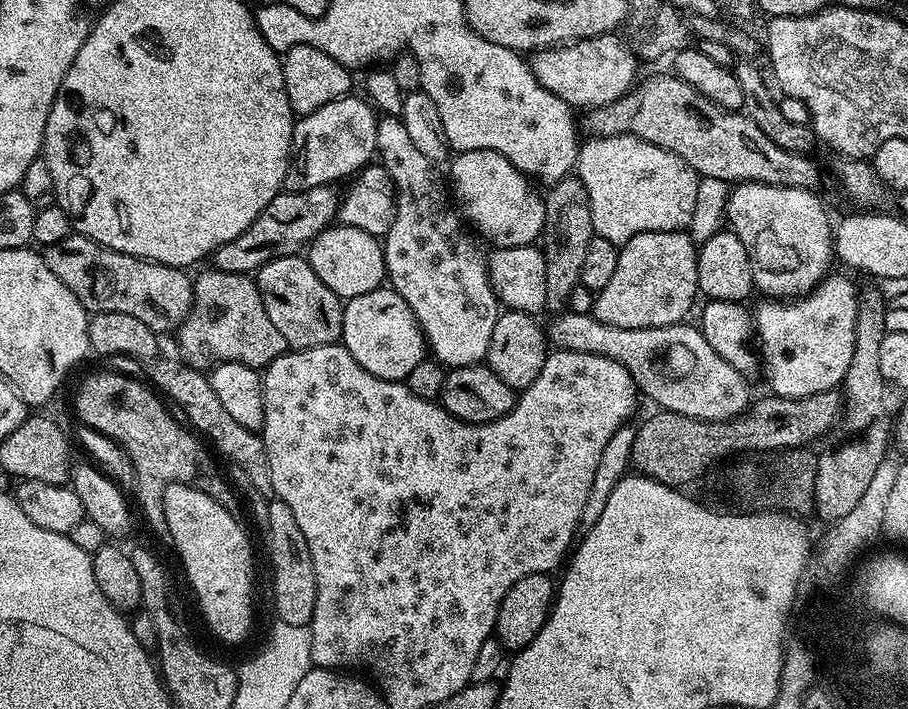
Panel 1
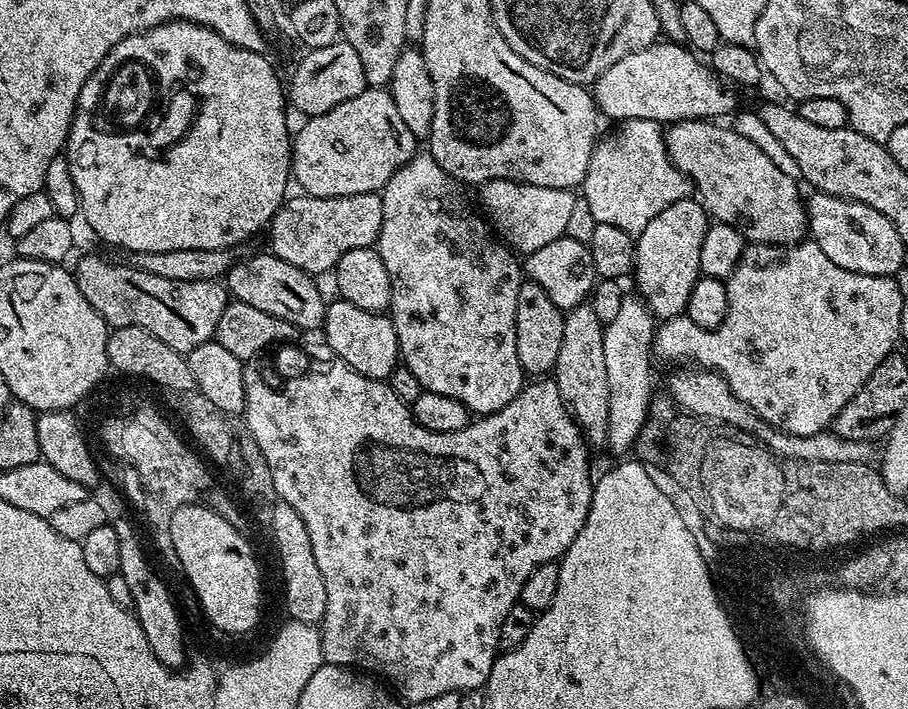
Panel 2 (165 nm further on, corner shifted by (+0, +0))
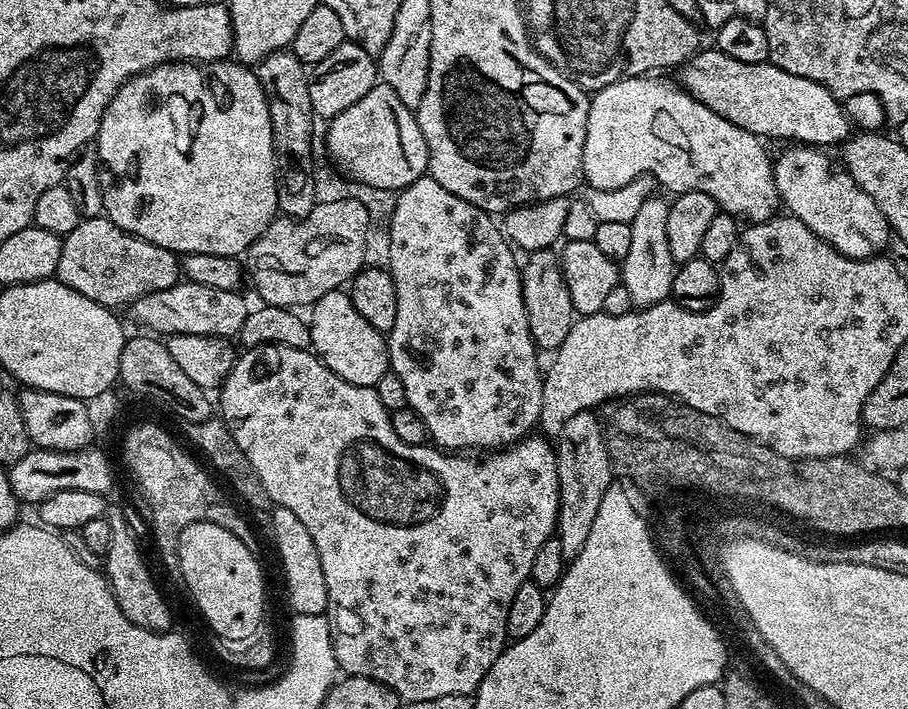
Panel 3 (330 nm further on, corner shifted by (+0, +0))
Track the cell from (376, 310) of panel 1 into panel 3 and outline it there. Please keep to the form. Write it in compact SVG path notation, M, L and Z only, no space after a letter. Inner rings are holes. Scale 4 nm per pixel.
M344 290L322 294L322 298L318 298L316 303L311 305L310 312L312 312L312 316L310 315L311 351L320 357L320 361L326 367L334 370L334 374L338 374L338 378L346 378L346 382L350 382L354 386L375 388L378 378L382 378L382 374L390 371L388 342L385 333L378 331L374 326L370 326L370 322L366 322L366 318L362 318L362 314L358 314L358 310L354 310L352 297Z

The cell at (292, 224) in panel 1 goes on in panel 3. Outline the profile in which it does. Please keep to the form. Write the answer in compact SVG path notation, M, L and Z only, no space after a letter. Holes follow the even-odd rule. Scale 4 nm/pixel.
M107 215L95 216L89 220L81 219L78 226L62 240L62 254L58 258L55 279L61 280L70 290L78 290L86 298L98 302L103 308L119 309L119 304L130 306L138 298L146 294L154 294L158 290L170 290L181 283L181 257L177 253L166 250L162 246L154 246L154 242L146 242L134 234L119 228Z

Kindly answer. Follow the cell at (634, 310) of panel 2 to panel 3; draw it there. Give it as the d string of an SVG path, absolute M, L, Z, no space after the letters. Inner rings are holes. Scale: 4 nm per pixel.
M653 194L632 219L630 251L619 265L619 279L626 286L633 309L649 308L669 299L672 295L678 261L670 254L670 242L666 240L666 220L669 201L660 194Z

